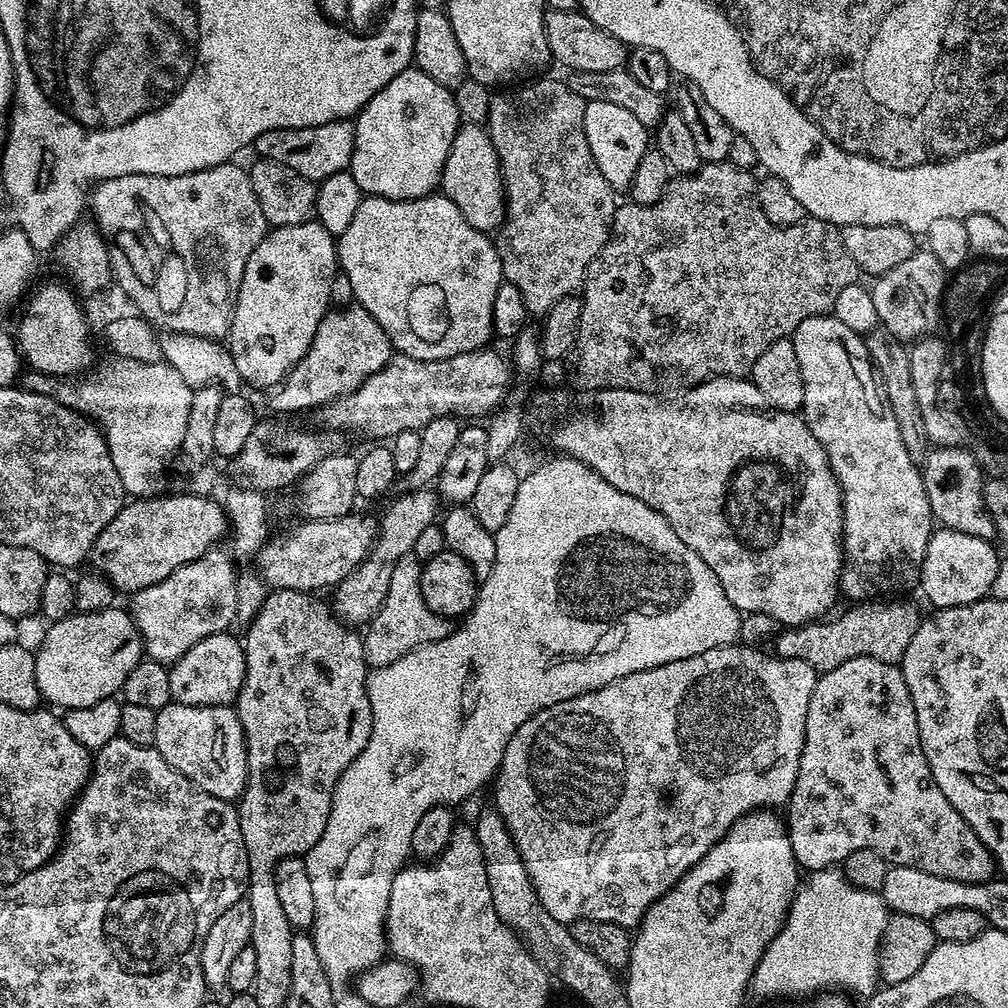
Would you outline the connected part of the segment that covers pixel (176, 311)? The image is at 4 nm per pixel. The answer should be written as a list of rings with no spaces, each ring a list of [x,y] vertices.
[[[236,162],[227,164],[219,164],[213,168],[206,170],[198,170],[190,174],[182,174],[181,176],[147,176],[146,174],[130,174],[122,178],[110,178],[109,180],[99,181],[95,185],[96,193],[91,193],[90,208],[92,204],[92,212],[96,217],[94,224],[100,229],[103,224],[108,226],[108,220],[128,220],[126,214],[134,208],[142,210],[142,214],[146,212],[152,218],[160,220],[160,317],[158,317],[158,325],[162,326],[165,333],[181,332],[182,334],[194,334],[201,336],[207,340],[219,341],[221,338],[227,337],[230,326],[232,325],[232,315],[234,314],[234,306],[238,298],[238,290],[242,286],[242,274],[246,270],[246,262],[250,258],[250,254],[254,254],[254,250],[258,246],[258,242],[262,242],[264,237],[270,231],[270,225],[266,222],[266,218],[262,214],[262,206],[258,206],[258,198],[254,198],[254,186],[250,186],[250,178],[247,171],[242,167],[239,168]]]

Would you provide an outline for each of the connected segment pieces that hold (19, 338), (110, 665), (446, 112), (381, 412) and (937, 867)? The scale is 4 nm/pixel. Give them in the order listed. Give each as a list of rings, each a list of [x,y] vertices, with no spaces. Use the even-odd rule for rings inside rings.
[[[67,283],[44,284],[27,297],[28,313],[14,327],[14,339],[23,363],[31,371],[66,378],[92,360],[92,344],[88,341],[90,325],[77,293]]]
[[[119,606],[97,612],[76,612],[47,625],[48,633],[35,649],[38,690],[60,710],[94,706],[94,702],[113,699],[123,689],[126,674],[138,666],[145,655],[140,631],[131,615]]]
[[[410,66],[402,70],[402,74],[398,74],[398,78],[391,80],[381,92],[374,94],[370,102],[366,102],[364,109],[356,113],[354,123],[356,133],[350,171],[361,193],[387,200],[417,200],[433,195],[440,188],[446,154],[450,154],[454,134],[462,121],[453,89],[434,82],[434,78],[420,68]]]
[[[481,350],[478,352],[467,352],[451,356],[445,360],[419,360],[399,354],[393,358],[386,367],[378,370],[378,374],[370,374],[358,390],[350,394],[338,397],[319,409],[318,415],[325,429],[349,434],[357,432],[360,436],[385,436],[391,438],[399,432],[415,432],[422,430],[434,418],[450,416],[453,418],[481,418],[493,413],[500,404],[504,403],[505,396],[510,389],[508,372],[510,374],[509,361],[503,360],[496,352]]]
[[[859,656],[834,666],[817,679],[806,714],[806,734],[798,778],[786,805],[786,827],[794,858],[809,873],[843,865],[854,850],[874,850],[889,865],[926,870],[938,878],[980,884],[997,875],[996,861],[978,834],[938,790],[922,750],[914,702],[903,672],[895,664]]]

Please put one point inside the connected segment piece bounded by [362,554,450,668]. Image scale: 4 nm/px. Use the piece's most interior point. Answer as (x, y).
(404, 622)

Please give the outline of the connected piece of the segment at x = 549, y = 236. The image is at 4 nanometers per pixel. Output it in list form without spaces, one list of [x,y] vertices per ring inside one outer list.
[[[536,78],[531,82],[521,83],[519,86],[509,87],[507,90],[493,91],[488,97],[488,118],[486,121],[490,142],[494,142],[494,150],[498,154],[500,173],[504,179],[504,198],[506,201],[504,223],[500,225],[494,236],[496,253],[502,262],[505,281],[516,287],[524,307],[533,317],[537,316],[537,318],[548,313],[554,306],[554,302],[562,302],[562,298],[581,291],[591,260],[598,255],[604,244],[608,243],[612,217],[615,216],[618,207],[617,193],[608,185],[606,178],[602,178],[602,170],[598,170],[598,162],[594,162],[594,154],[590,154],[590,142],[586,142],[586,126],[584,125],[586,101],[578,98],[578,94],[574,94],[574,90],[570,90],[563,79],[540,79]]]

